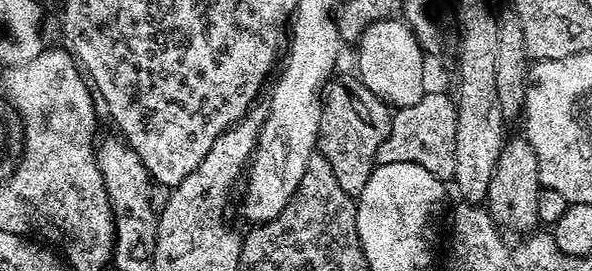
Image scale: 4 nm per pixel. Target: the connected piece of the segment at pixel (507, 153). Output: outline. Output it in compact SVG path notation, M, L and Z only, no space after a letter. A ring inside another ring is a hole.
M517 135L509 136L502 147L502 153L498 155L498 163L494 167L494 175L490 175L490 187L486 198L488 214L501 230L509 234L527 235L540 225L538 219L538 195L542 186L540 184L540 172L538 171L538 155L534 155L534 147L530 147L527 137Z

